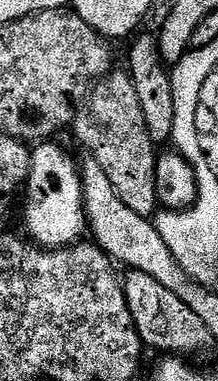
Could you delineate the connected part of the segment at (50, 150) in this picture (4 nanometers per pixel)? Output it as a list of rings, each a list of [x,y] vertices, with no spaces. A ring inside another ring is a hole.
[[[47,142],[31,150],[31,175],[27,177],[27,230],[36,243],[51,248],[56,244],[71,244],[85,234],[85,210],[81,178],[67,163],[62,150]]]

